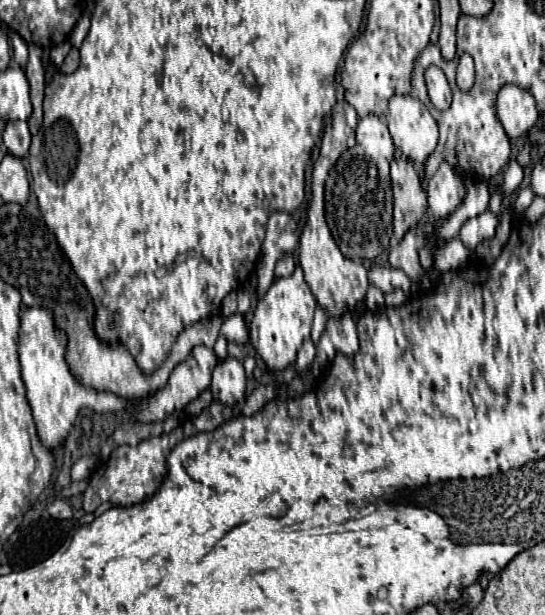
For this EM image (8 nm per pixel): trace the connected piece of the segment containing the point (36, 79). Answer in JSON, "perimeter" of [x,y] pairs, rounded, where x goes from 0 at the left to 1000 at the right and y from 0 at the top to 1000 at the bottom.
{"perimeter":[[[53,72],[53,98],[46,107],[46,120],[57,140],[57,166],[61,166],[61,185],[53,192],[57,218],[68,218],[75,198],[79,198],[79,146],[83,146],[83,114],[75,101],[75,85],[64,72]]]}

